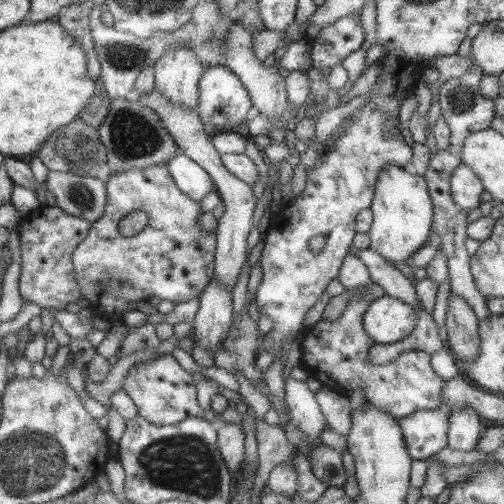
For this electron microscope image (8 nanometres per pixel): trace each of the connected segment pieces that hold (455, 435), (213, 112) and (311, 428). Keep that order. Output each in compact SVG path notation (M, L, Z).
M457 407L449 414L449 428L447 433L447 447L451 450L469 452L475 448L477 438L483 434L480 417L468 407Z
M225 65L206 67L199 77L199 104L195 108L199 120L205 126L205 132L210 133L211 128L222 130L243 130L247 110L252 104L239 77Z
M289 377L283 386L290 423L307 436L306 446L319 443L317 436L324 431L326 420L319 411L313 392L309 392L304 382Z

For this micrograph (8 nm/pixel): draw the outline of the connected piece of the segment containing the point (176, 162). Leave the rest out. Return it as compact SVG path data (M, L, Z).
M181 152L167 161L167 170L175 186L191 200L197 201L199 206L202 198L214 190L213 182L205 170Z

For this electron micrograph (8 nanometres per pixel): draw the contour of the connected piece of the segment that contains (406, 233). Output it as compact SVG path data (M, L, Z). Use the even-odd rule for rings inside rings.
M385 164L381 166L370 204L372 223L366 233L370 238L370 248L375 250L387 262L406 262L406 259L417 252L433 224L432 202L425 179L417 174L409 174L403 166Z

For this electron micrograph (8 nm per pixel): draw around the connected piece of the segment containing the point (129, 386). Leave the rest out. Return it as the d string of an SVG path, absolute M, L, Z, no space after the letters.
M169 353L154 356L148 364L132 366L122 381L121 390L133 401L138 416L155 426L172 425L200 415L195 382Z

